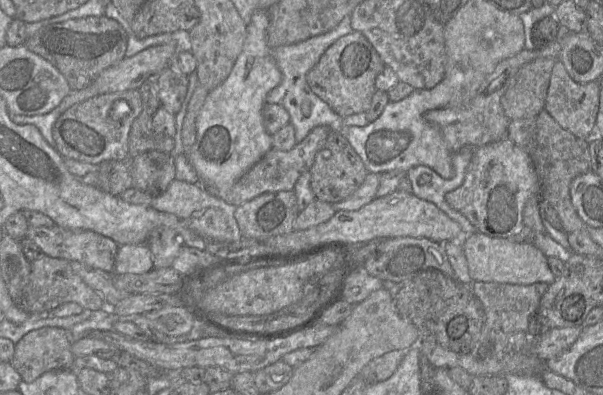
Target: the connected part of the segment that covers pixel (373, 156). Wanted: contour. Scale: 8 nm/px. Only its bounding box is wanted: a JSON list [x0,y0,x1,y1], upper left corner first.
[342,80,454,178]

